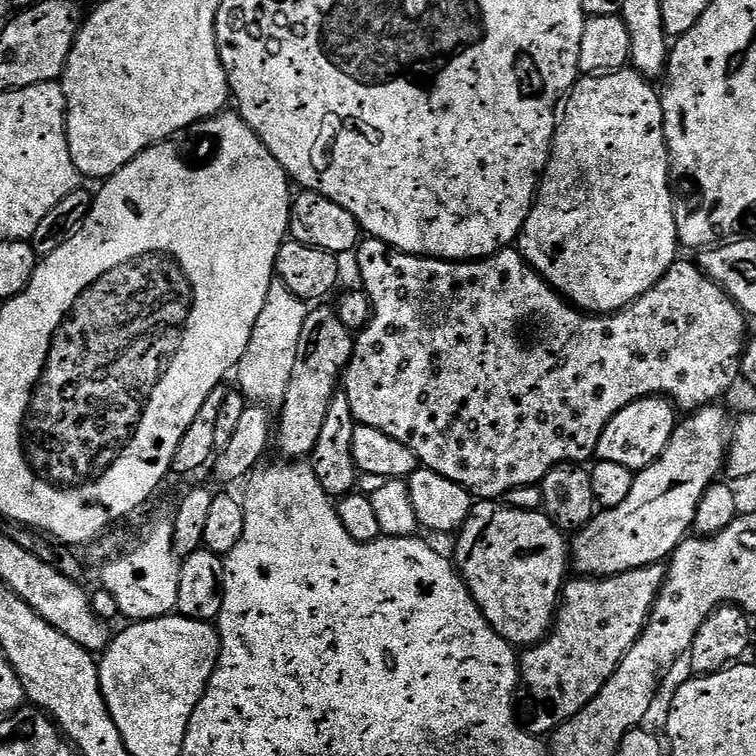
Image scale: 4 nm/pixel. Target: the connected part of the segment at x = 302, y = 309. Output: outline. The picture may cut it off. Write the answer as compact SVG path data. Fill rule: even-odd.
M273 283L272 289L268 291L268 301L262 306L262 314L258 314L258 322L254 322L246 354L242 354L234 369L234 380L236 376L240 383L237 384L239 391L249 401L260 406L279 406L284 401L286 386L290 382L294 362L298 359L302 326L309 311L309 305L298 299L285 284Z

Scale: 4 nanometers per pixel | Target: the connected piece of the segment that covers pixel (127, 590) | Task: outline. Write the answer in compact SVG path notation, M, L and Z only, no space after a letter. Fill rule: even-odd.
M171 519L158 521L129 552L121 551L101 567L105 568L100 572L99 583L118 602L121 617L129 616L129 621L156 620L159 616L170 616L176 612L182 560L172 545L172 523Z

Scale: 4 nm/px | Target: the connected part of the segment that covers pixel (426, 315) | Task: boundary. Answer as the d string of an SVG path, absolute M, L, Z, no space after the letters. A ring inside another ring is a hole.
M364 238L354 253L354 259L360 267L360 280L364 283L361 284L362 291L368 295L368 303L372 305L372 317L355 337L352 360L342 377L342 391L346 398L350 398L350 410L356 423L374 426L374 430L382 430L382 434L398 438L402 446L410 446L410 450L414 450L423 467L442 474L442 478L450 478L450 482L461 484L480 500L499 501L515 488L524 488L527 484L539 485L545 474L560 464L580 466L591 461L596 456L598 438L602 438L602 430L606 430L610 418L636 400L646 396L663 396L671 400L677 409L699 410L723 401L730 386L742 376L740 363L750 336L749 321L742 309L700 269L699 263L692 261L691 264L684 258L677 259L664 277L649 292L642 294L642 298L621 312L611 314L585 314L569 304L532 268L523 252L512 246L482 260L457 262L436 260L432 256L412 256L408 252L396 251L381 240Z

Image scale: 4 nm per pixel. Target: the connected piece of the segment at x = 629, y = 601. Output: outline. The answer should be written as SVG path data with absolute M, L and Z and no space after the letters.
M658 563L621 576L572 578L565 583L552 631L518 660L518 704L523 715L528 715L526 727L533 736L544 738L555 732L606 686L622 658L644 633L665 573L665 565Z

